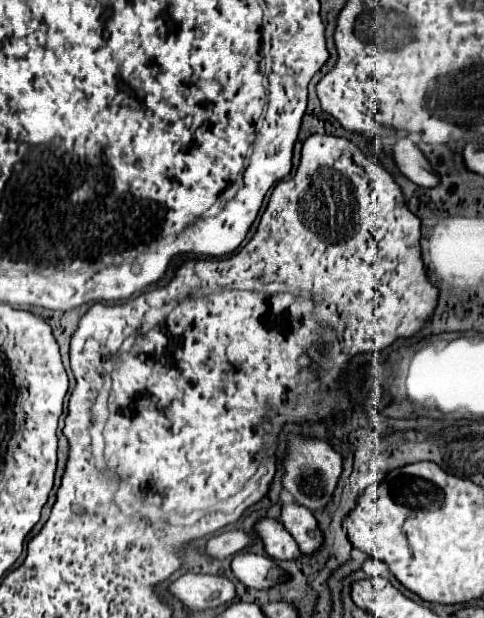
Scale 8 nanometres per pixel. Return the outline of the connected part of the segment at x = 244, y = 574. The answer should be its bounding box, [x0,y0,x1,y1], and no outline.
[231,552,281,590]

